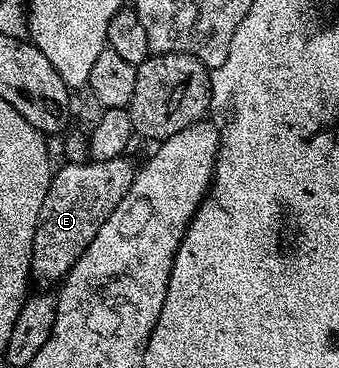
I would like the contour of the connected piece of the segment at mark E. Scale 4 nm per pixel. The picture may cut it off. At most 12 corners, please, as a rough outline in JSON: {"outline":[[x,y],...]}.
{"outline":[[124,157],[52,174],[31,250],[66,279],[137,174]]}

